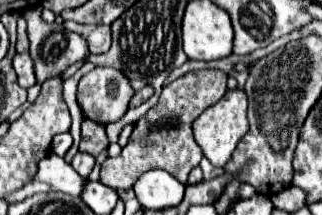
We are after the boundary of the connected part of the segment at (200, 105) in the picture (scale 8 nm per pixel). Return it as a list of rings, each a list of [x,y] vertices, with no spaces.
[[[197,70],[189,72],[171,84],[167,84],[159,96],[159,102],[135,122],[127,146],[117,158],[107,158],[101,164],[99,180],[115,190],[129,190],[141,174],[153,168],[165,168],[179,182],[187,182],[189,172],[199,166],[203,152],[193,138],[191,124],[209,106],[213,106],[227,92],[227,74],[221,70]]]

